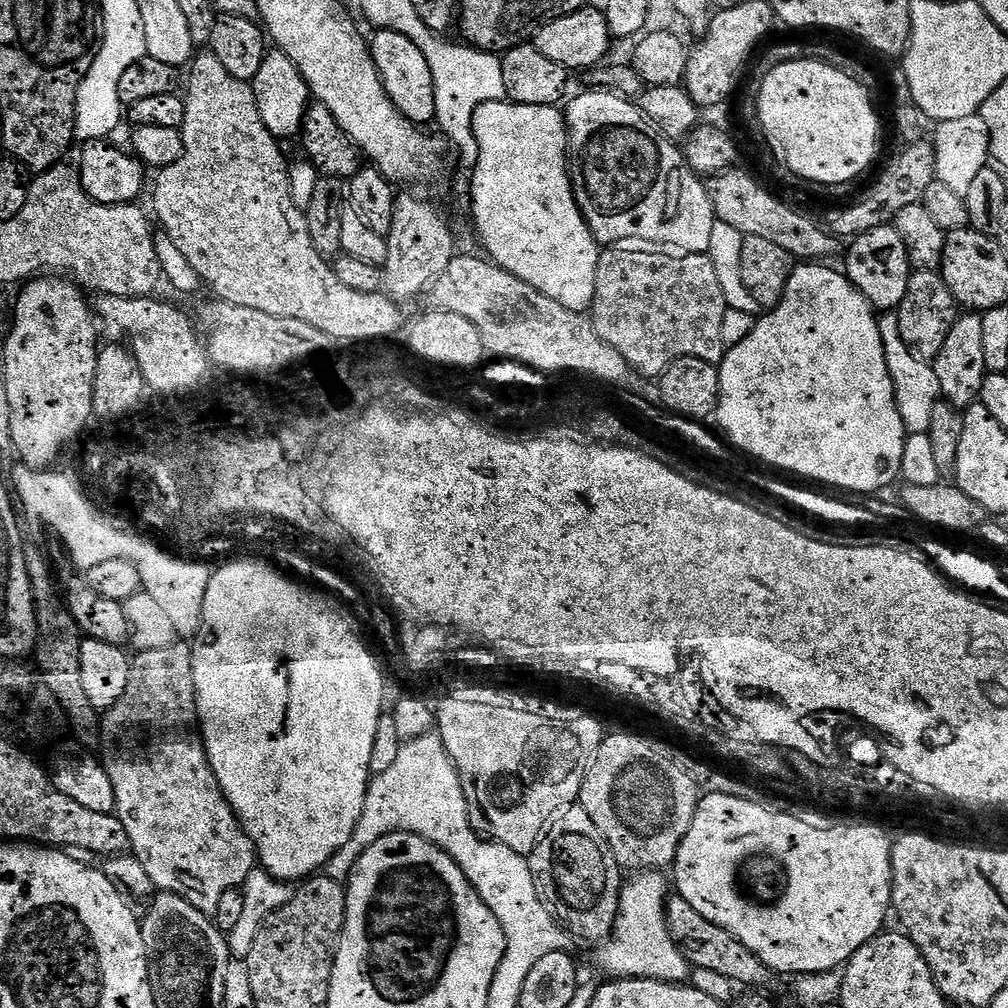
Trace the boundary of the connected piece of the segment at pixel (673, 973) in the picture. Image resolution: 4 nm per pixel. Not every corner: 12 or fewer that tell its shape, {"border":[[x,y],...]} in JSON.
{"border":[[659,871],[620,889],[596,964],[608,978],[684,984]]}

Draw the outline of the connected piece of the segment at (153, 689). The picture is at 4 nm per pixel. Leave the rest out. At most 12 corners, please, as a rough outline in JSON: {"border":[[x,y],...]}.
{"border":[[192,649],[131,657],[98,752],[153,889],[214,914],[258,867]]}

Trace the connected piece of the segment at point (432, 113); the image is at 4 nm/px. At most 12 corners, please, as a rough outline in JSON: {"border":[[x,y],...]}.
{"border":[[397,32],[371,37],[390,102],[412,124],[436,118],[434,74]]}

